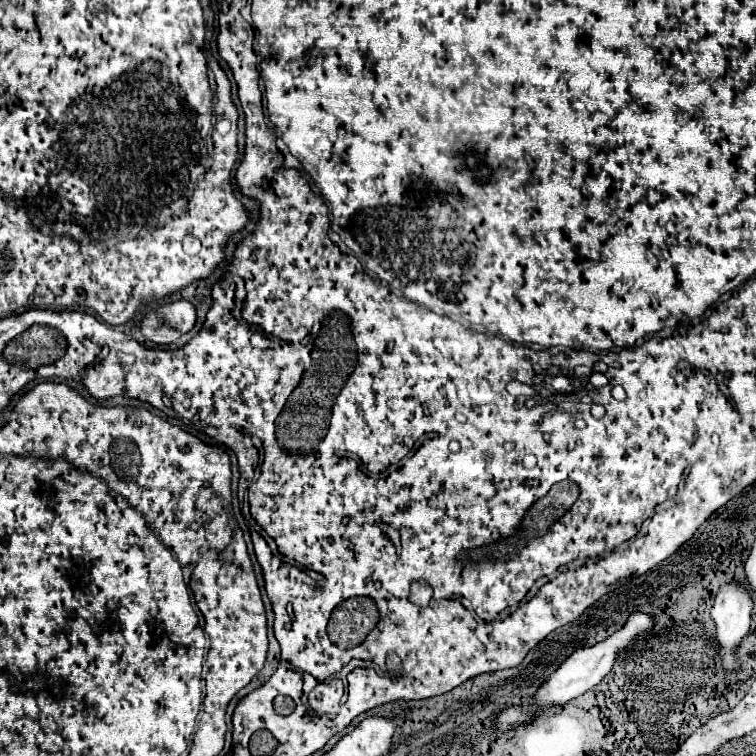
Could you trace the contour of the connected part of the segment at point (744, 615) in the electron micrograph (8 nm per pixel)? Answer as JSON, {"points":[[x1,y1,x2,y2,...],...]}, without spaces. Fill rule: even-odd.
{"points":[[737,579,725,583,713,601,711,617,717,625,717,641,721,649,723,667,727,671,735,671,739,667,735,653,741,639,749,633,751,609,751,589,747,589,747,585]]}

